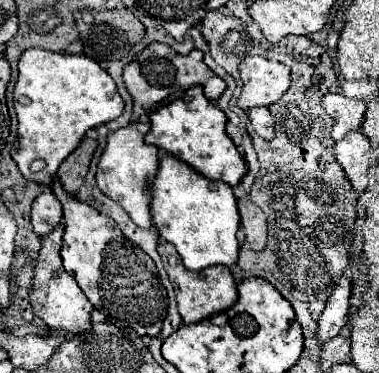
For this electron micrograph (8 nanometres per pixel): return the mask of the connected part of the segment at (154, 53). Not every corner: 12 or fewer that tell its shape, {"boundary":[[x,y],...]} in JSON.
{"boundary":[[153,43],[123,69],[133,121],[193,85],[217,101],[225,81],[203,51]]}

